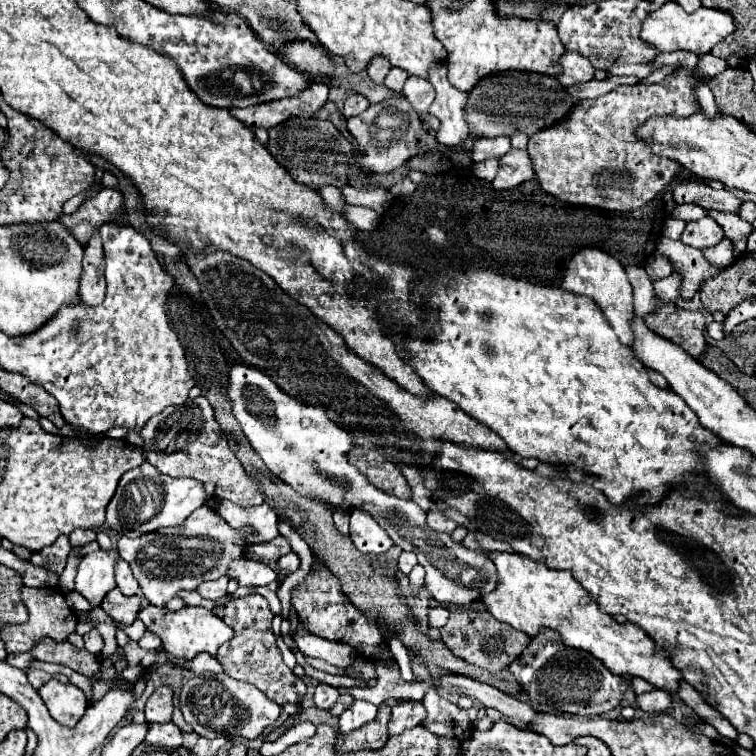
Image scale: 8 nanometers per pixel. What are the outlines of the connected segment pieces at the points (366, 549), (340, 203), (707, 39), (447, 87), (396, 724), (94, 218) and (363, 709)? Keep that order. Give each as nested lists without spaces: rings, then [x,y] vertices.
[[[361,510],[351,514],[349,536],[357,550],[361,550],[363,554],[385,554],[393,546],[385,530],[367,512]]]
[[[325,186],[325,188],[319,190],[319,194],[321,194],[321,198],[323,198],[323,202],[325,202],[327,206],[331,206],[331,208],[337,210],[337,212],[343,212],[345,200],[343,200],[339,188],[335,188],[335,186]]]
[[[675,2],[663,4],[655,12],[651,12],[643,22],[641,22],[641,32],[639,38],[653,46],[659,54],[661,52],[675,52],[675,50],[685,50],[685,52],[695,52],[697,56],[707,54],[715,44],[719,44],[727,34],[733,32],[733,18],[731,14],[713,10],[713,8],[699,8],[697,12],[689,14],[681,10]]]
[[[447,64],[433,66],[433,70],[429,72],[429,82],[435,88],[435,100],[429,108],[429,114],[441,122],[437,130],[437,142],[449,148],[459,146],[465,138],[469,138],[469,126],[463,114],[467,94],[461,94],[461,90],[449,84]]]
[[[405,700],[395,704],[389,720],[389,736],[399,736],[409,728],[419,726],[421,718],[425,718],[425,708],[421,706],[421,702]]]
[[[103,188],[97,196],[85,200],[71,216],[63,214],[59,222],[65,224],[79,242],[87,242],[89,228],[91,234],[97,232],[111,216],[119,214],[121,210],[123,210],[123,194],[113,188]]]
[[[355,700],[353,706],[339,716],[339,732],[349,734],[353,730],[359,730],[361,726],[365,726],[367,722],[371,722],[377,716],[377,710],[379,710],[377,706],[365,702],[365,700]]]

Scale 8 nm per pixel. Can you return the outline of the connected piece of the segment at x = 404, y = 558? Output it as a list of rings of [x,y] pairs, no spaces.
[[[401,552],[399,556],[399,562],[397,562],[397,568],[399,572],[403,574],[409,574],[413,570],[413,566],[417,564],[417,556],[415,554],[409,554],[409,552]]]

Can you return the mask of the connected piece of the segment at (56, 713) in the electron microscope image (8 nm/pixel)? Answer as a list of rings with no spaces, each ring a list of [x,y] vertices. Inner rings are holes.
[[[49,680],[39,688],[39,694],[53,720],[57,720],[61,726],[73,728],[87,710],[85,694],[69,682],[63,684],[59,680]]]

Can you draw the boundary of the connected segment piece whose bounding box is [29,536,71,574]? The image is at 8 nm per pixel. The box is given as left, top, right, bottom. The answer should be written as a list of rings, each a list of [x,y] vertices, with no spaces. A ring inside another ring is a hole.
[[[61,536],[61,538],[57,538],[57,542],[55,542],[53,546],[45,548],[45,550],[41,550],[41,552],[35,552],[29,562],[35,564],[35,566],[49,568],[49,570],[53,570],[55,574],[61,574],[63,568],[65,568],[65,564],[67,564],[69,552],[71,552],[69,538],[67,538],[67,536]]]

